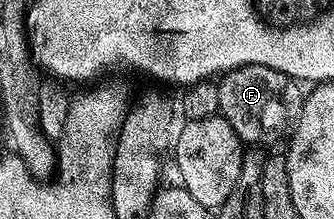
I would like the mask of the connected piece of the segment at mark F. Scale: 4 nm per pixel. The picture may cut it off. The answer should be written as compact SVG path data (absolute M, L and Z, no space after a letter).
M238 66L235 70L228 70L218 79L217 85L219 114L231 125L233 132L237 132L237 136L245 144L262 143L266 140L265 138L271 138L274 134L281 133L283 129L286 131L299 117L305 97L304 87L296 79L264 66Z

